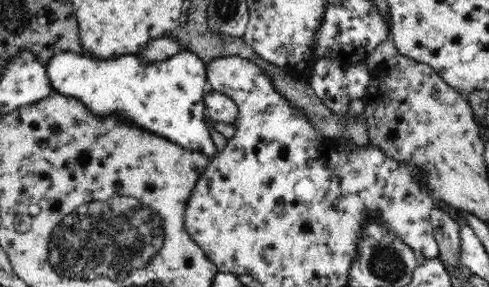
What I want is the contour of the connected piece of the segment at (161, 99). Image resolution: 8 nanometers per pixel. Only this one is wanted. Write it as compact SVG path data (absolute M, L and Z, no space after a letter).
M64 52L55 54L50 61L45 63L45 66L54 92L67 95L68 98L79 99L95 114L122 114L127 122L135 123L135 126L150 130L152 134L167 138L168 141L185 149L204 154L209 159L216 154L217 148L204 121L206 114L202 98L209 88L206 63L197 55L181 53L166 60L146 63L138 55L126 54L102 60L86 57L80 53Z

